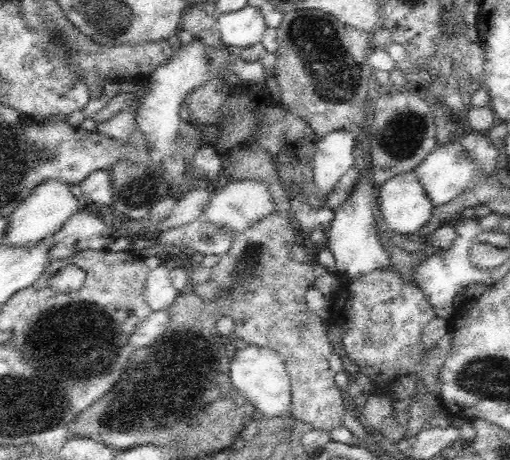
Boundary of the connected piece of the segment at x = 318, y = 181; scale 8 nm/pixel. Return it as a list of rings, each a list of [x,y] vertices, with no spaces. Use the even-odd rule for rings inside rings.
[[[354,129],[332,131],[319,139],[313,155],[313,184],[322,199],[336,187],[340,178],[353,167]]]

